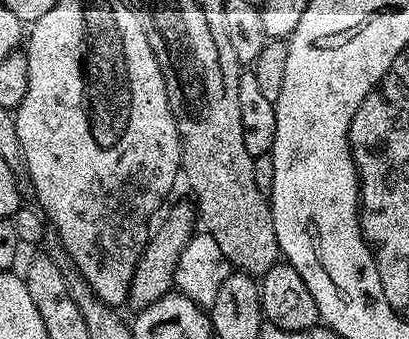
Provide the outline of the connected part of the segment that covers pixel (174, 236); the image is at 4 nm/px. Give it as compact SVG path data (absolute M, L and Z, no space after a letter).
M191 200L178 202L168 214L166 213L163 214L164 222L160 226L157 224L149 236L146 247L138 259L138 267L134 267L134 279L130 279L130 291L126 302L127 308L132 308L132 311L150 307L150 303L158 303L158 299L173 292L178 259L182 259L186 243L190 243L190 239L198 232L198 210Z

